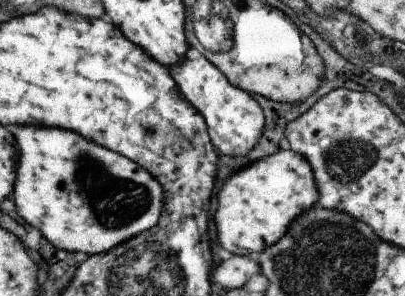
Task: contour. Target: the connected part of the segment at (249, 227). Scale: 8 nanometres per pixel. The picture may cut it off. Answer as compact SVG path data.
M279 150L229 175L218 192L215 212L217 243L236 256L261 253L281 239L287 225L317 205L317 187L309 163L293 150Z

